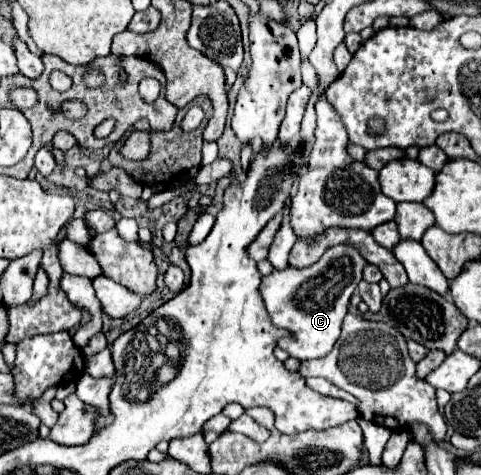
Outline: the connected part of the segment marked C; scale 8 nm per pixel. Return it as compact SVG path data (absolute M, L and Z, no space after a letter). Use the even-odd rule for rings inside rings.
M339 244L339 246L329 248L321 256L321 260L315 262L313 266L307 266L307 268L287 266L283 270L273 270L271 274L261 278L259 294L261 294L263 302L265 302L265 308L267 308L269 316L271 316L273 326L291 328L291 332L295 334L293 340L283 342L283 348L285 348L285 352L289 356L293 356L297 360L311 360L311 358L325 356L333 348L333 344L337 342L337 336L341 334L341 322L343 322L343 318L347 314L349 300L351 300L357 284L361 282L361 272L363 272L365 264L367 262L361 258L357 248L353 248L349 244Z

